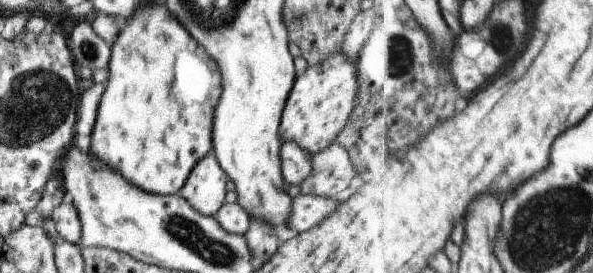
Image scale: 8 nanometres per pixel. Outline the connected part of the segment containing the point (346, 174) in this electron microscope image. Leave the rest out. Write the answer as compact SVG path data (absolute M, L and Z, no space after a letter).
M335 142L325 150L311 154L310 175L299 185L304 195L334 199L357 179L348 152Z

